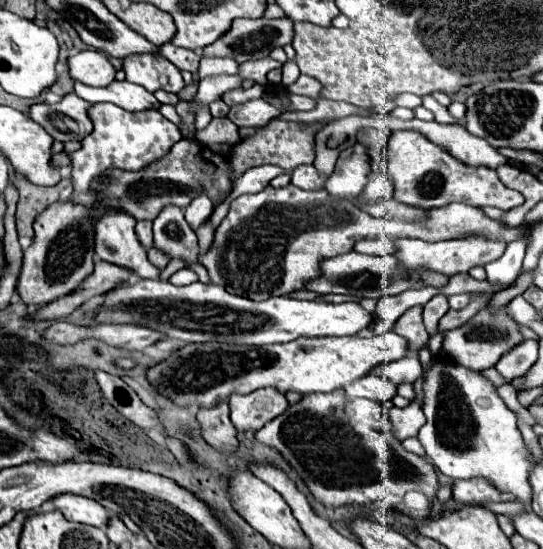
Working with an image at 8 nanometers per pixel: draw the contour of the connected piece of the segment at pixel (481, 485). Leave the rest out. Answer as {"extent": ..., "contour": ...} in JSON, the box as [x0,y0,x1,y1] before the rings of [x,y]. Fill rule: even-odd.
{"extent":[453,477,515,505],"contour":[[[473,477],[453,483],[453,499],[463,505],[481,505],[485,501],[513,501],[515,497],[511,497],[511,493],[495,489],[495,485],[491,485],[489,481]]]}

